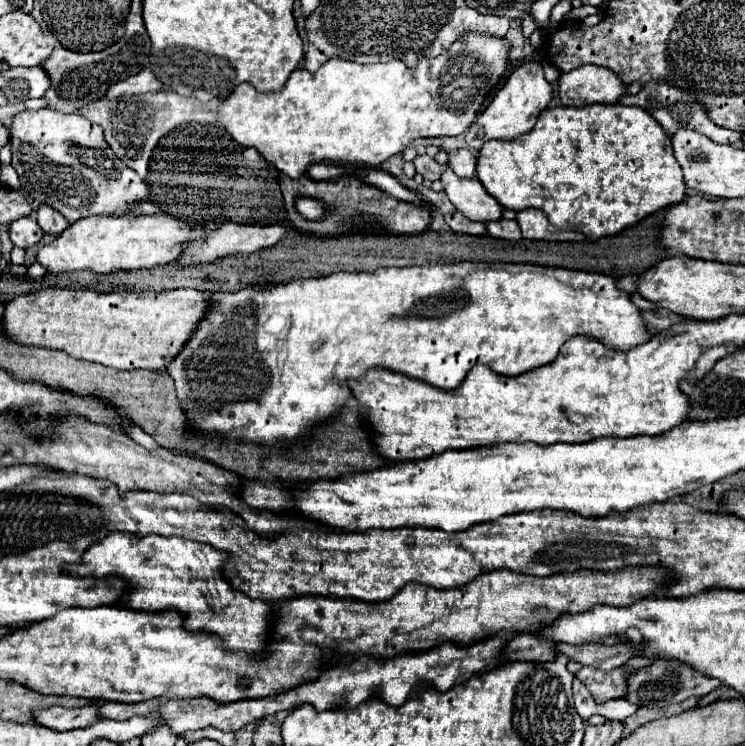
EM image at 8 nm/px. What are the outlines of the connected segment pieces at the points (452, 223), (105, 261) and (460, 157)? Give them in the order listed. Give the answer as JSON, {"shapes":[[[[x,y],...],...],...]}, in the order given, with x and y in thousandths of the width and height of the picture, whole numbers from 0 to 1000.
{"shapes":[[[[617,284],[599,287],[599,300],[601,300],[609,311],[617,311],[617,314],[636,314],[636,316],[647,316],[647,314],[652,314],[652,300],[628,295],[628,292],[620,290]]],[[[220,282],[196,290],[123,290],[94,300],[86,314],[81,314],[70,327],[56,330],[51,338],[51,351],[64,359],[64,365],[102,365],[123,362],[132,367],[180,362],[180,359],[207,359],[239,349],[252,324],[274,316],[277,308],[290,306],[287,300],[258,306],[252,298],[228,292]]],[[[601,201],[601,223],[615,236],[639,236],[639,212],[631,201]]]]}

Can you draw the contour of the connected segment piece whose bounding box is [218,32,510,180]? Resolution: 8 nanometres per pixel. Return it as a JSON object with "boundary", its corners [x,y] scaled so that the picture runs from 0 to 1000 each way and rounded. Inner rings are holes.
{"boundary":[[[623,43],[620,51],[615,51],[593,75],[577,78],[577,75],[564,75],[561,86],[556,91],[548,91],[540,80],[526,80],[518,86],[481,86],[481,83],[464,83],[459,78],[446,78],[432,86],[421,99],[411,97],[408,91],[400,91],[389,99],[387,113],[373,121],[373,123],[346,123],[344,118],[338,118],[336,113],[322,113],[295,142],[293,147],[293,161],[301,166],[301,172],[311,180],[311,185],[330,196],[330,198],[344,198],[362,220],[368,220],[376,231],[381,231],[389,239],[400,239],[405,233],[411,233],[413,223],[419,220],[430,220],[430,217],[448,217],[448,220],[459,220],[459,223],[475,223],[475,225],[505,225],[510,223],[515,214],[521,214],[523,209],[540,204],[553,188],[558,185],[591,185],[591,182],[615,182],[620,177],[628,174],[628,169],[636,164],[639,153],[647,147],[647,139],[655,134],[658,123],[668,115],[671,105],[677,102],[679,91],[685,83],[685,59],[679,51],[666,51],[658,46],[642,46],[642,43]]]}

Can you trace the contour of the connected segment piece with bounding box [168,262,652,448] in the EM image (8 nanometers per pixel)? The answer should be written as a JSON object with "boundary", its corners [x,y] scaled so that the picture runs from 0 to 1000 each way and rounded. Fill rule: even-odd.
{"boundary":[[[612,351],[612,354],[574,354],[574,357],[553,357],[553,359],[507,359],[502,365],[451,365],[435,373],[413,373],[413,375],[392,375],[387,381],[370,381],[360,383],[357,389],[341,389],[328,386],[314,394],[290,394],[293,405],[282,410],[282,418],[271,429],[266,445],[260,453],[250,461],[244,475],[239,475],[231,488],[226,488],[226,499],[231,509],[236,512],[236,525],[244,539],[244,547],[250,550],[250,558],[255,558],[260,576],[268,576],[271,582],[287,582],[298,587],[325,587],[336,592],[349,592],[360,598],[389,598],[395,590],[405,587],[416,574],[424,571],[424,566],[440,563],[446,555],[451,555],[459,542],[472,531],[467,523],[464,509],[467,507],[483,507],[497,493],[513,491],[529,499],[542,499],[550,507],[569,509],[574,515],[583,515],[593,523],[609,523],[620,515],[631,493],[644,485],[658,491],[663,499],[677,504],[695,504],[701,499],[725,493],[730,488],[738,488],[746,477],[752,464],[768,453],[768,450],[789,450],[797,456],[811,458],[816,466],[824,469],[846,469],[867,456],[872,456],[875,442],[867,437],[859,413],[854,413],[846,402],[846,394],[832,389],[827,383],[827,373],[803,367],[803,365],[781,365],[781,362],[762,362],[762,359],[736,359],[736,357],[719,357],[719,354],[655,354],[655,351]]]}

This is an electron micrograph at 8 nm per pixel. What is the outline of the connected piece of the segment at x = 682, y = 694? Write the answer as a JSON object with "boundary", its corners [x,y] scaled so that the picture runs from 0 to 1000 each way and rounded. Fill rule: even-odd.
{"boundary":[[[881,885],[875,893],[867,893],[851,903],[851,909],[843,912],[843,941],[872,946],[872,949],[894,949],[899,944],[915,941],[921,936],[942,936],[953,930],[958,922],[964,922],[966,914],[950,906],[942,906],[940,901],[932,901],[932,895],[921,895],[921,890],[910,890],[907,885]]]}

